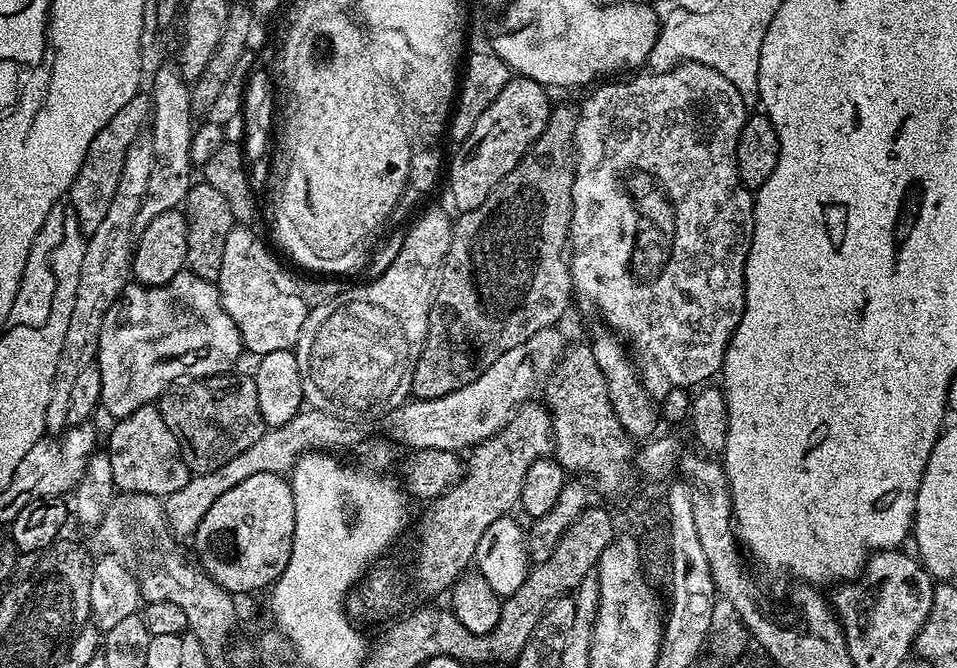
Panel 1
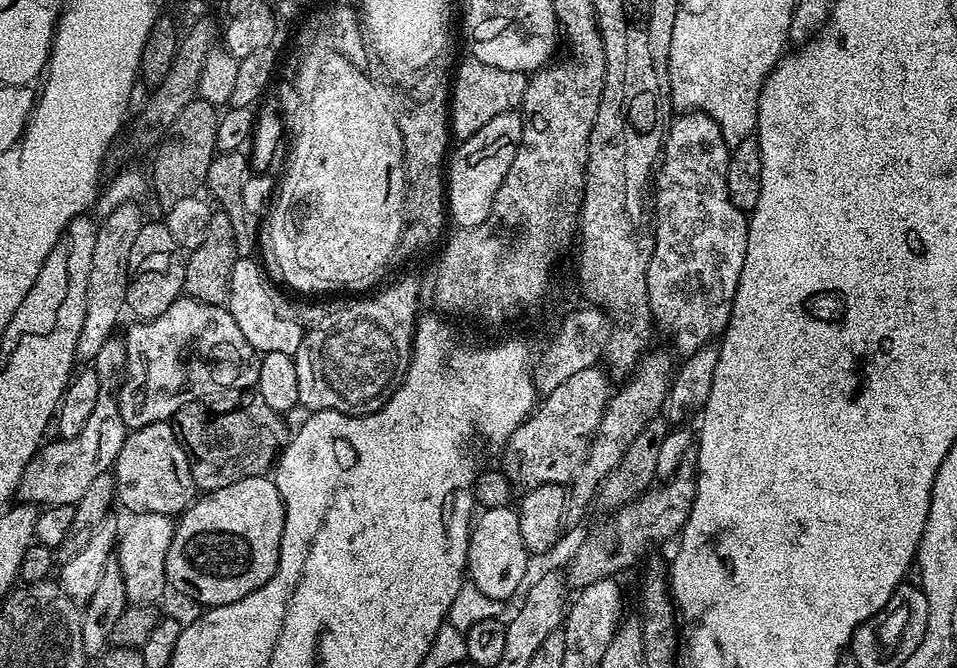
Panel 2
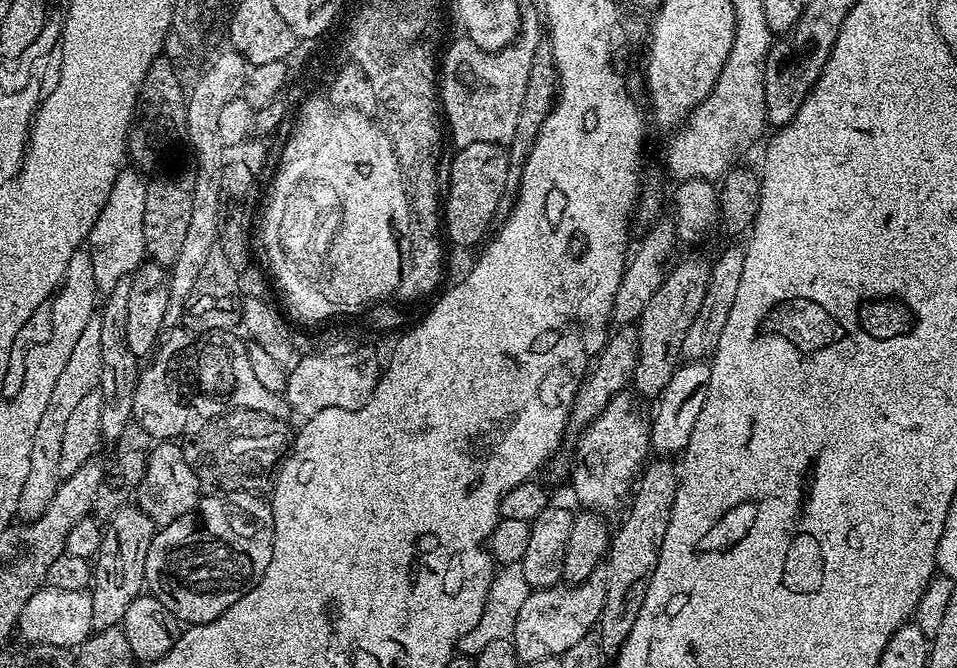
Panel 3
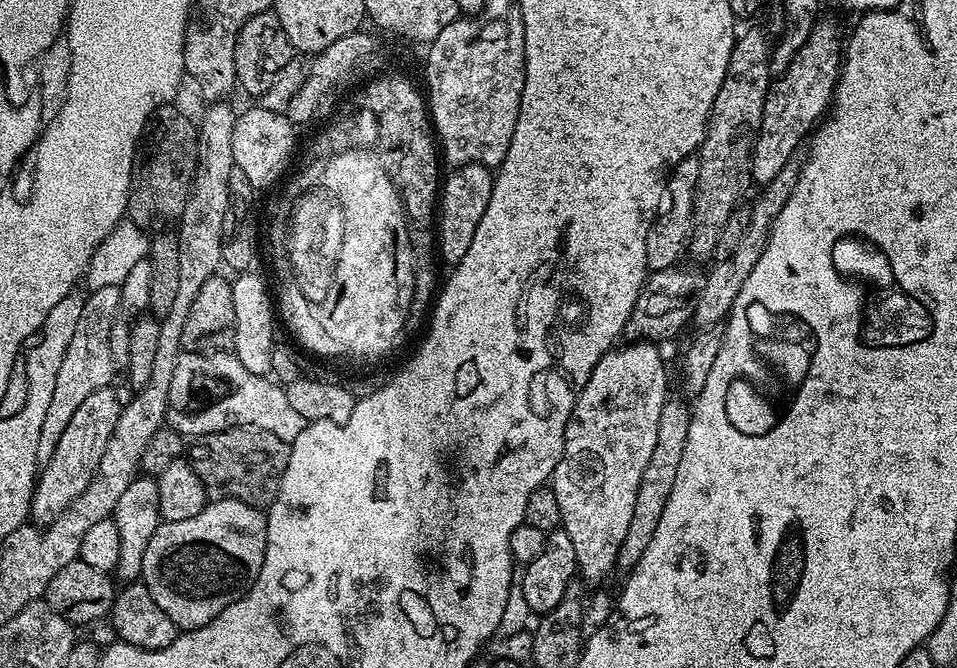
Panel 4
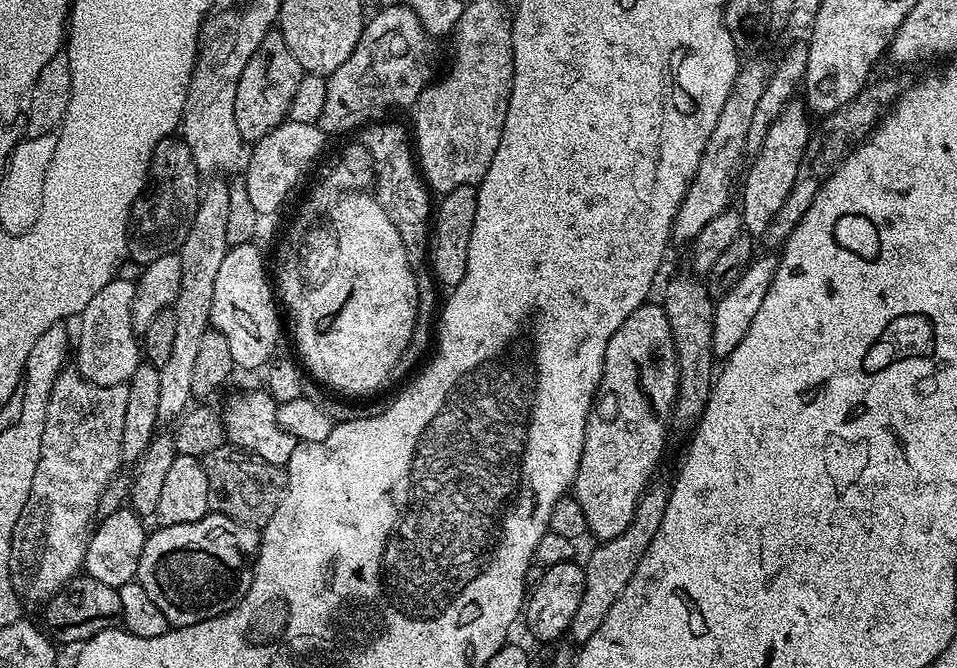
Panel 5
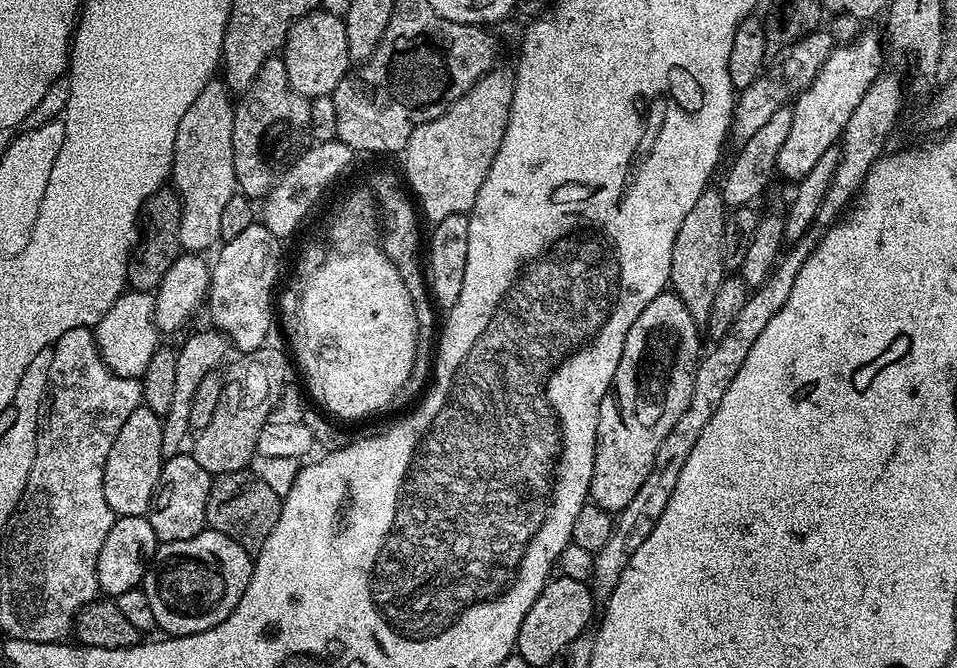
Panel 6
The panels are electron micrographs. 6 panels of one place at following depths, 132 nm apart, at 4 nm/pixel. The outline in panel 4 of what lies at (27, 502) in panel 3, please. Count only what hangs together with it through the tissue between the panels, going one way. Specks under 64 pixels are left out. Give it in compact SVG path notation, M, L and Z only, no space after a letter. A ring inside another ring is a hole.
M114 285L93 287L84 297L82 315L78 318L78 326L70 337L70 346L66 346L66 358L62 358L62 366L55 380L54 394L51 395L50 407L42 423L42 438L38 438L38 465L50 462L54 454L54 446L58 446L58 438L62 438L62 430L66 430L66 422L74 418L74 410L94 394L94 390L102 390L113 383L112 375L118 372L114 362L114 354L110 354L110 326L114 326L116 312L120 308L120 290Z

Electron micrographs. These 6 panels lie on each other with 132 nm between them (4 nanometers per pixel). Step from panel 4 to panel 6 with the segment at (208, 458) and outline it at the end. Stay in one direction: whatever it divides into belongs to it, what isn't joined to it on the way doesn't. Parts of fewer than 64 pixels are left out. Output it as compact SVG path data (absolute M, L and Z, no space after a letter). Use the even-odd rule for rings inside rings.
M251 471L217 475L212 481L210 498L206 502L207 527L234 538L234 542L238 542L243 548L259 550L278 522L281 503L282 498L274 494L274 490L270 490L264 480L253 476Z

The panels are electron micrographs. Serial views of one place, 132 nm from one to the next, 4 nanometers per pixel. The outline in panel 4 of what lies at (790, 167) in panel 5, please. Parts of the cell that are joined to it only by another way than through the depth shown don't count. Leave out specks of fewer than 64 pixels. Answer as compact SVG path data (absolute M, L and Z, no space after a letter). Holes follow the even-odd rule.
M817 19L816 25L810 30L810 38L802 42L802 50L794 54L794 62L786 66L780 76L771 81L771 88L765 96L765 110L762 112L761 128L752 148L752 179L757 185L763 186L771 182L782 166L794 155L797 155L800 143L809 139L810 133L821 123L822 117L829 111L832 93L836 91L836 82L842 67L842 36L840 28L832 20Z

